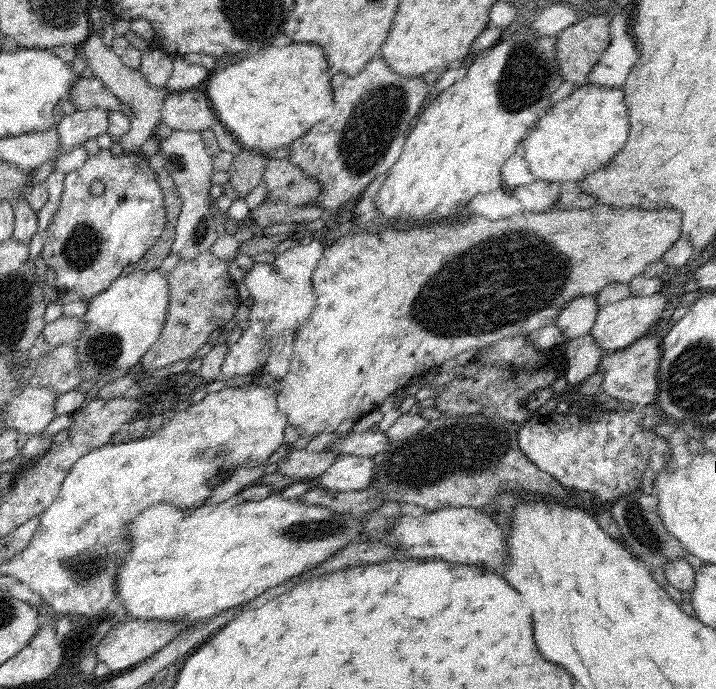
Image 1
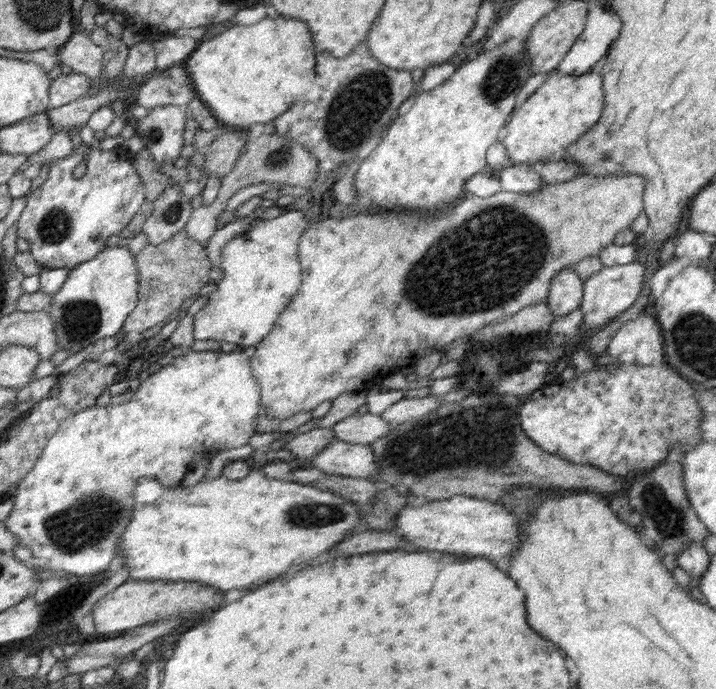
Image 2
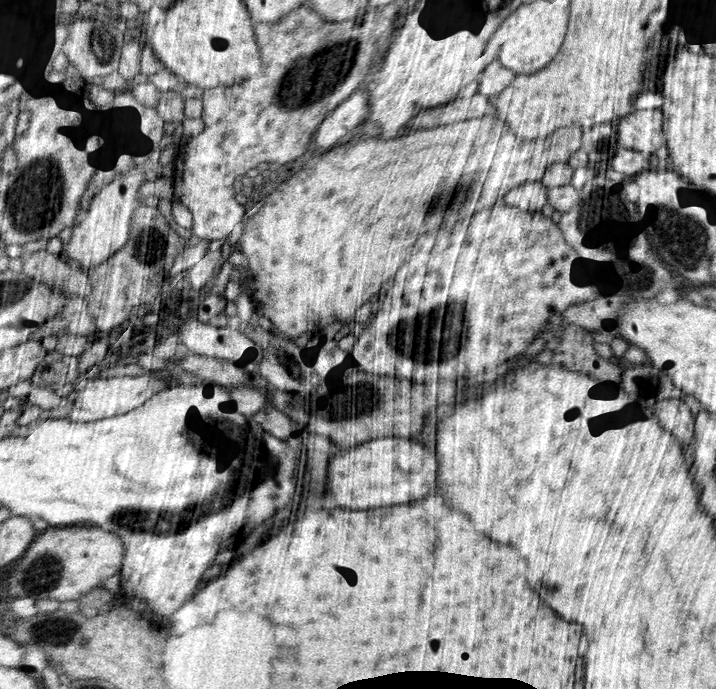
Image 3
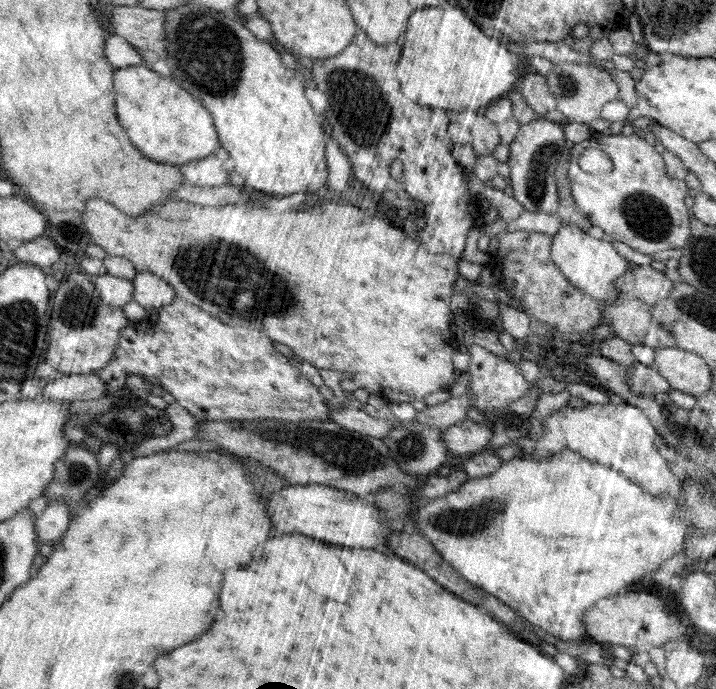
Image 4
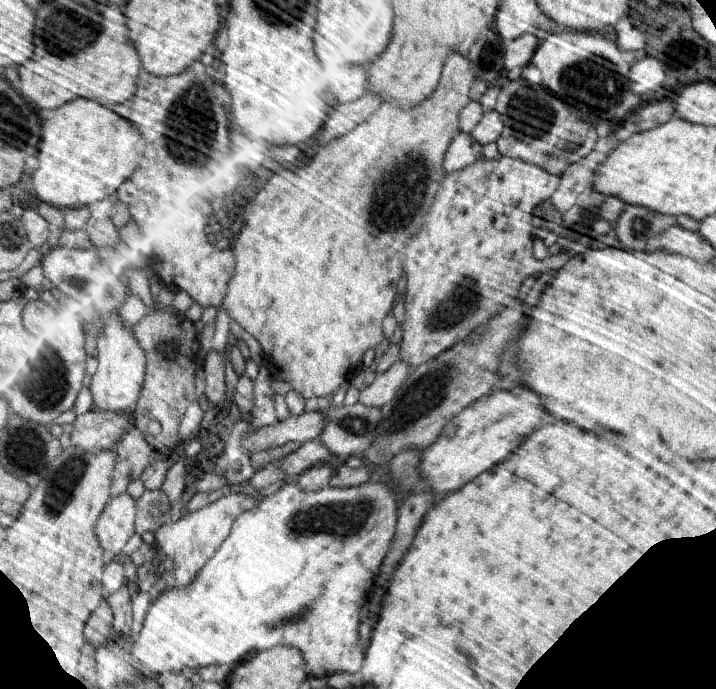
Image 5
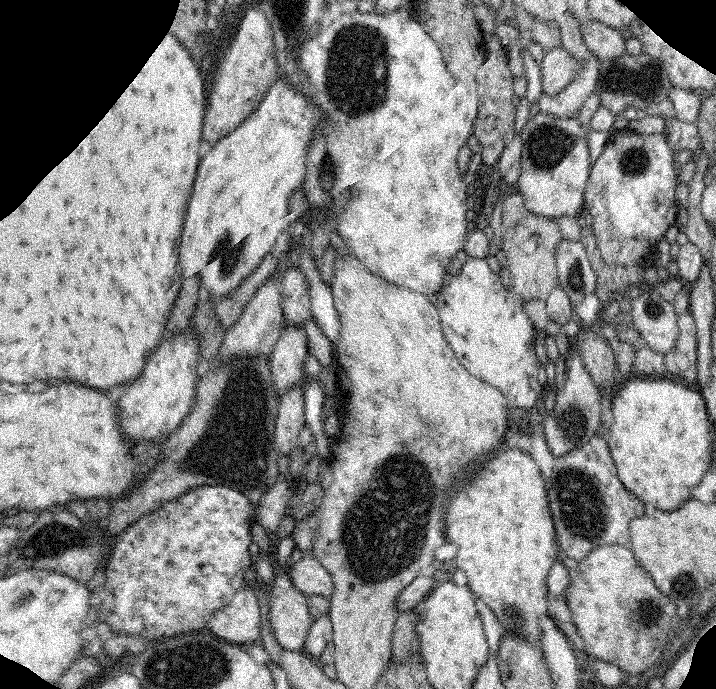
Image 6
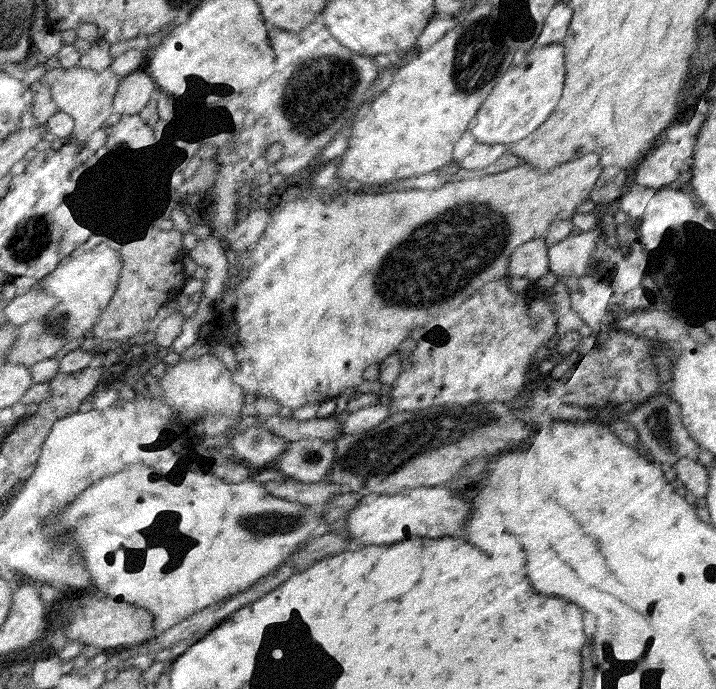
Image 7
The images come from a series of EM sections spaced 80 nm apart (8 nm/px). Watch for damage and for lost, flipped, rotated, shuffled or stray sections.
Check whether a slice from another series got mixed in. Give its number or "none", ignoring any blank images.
none

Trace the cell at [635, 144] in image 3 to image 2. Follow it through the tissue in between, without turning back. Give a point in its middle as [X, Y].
[711, 211]

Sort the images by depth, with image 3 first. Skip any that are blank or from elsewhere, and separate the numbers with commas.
3, 5, 4, 7, 1, 2, 6

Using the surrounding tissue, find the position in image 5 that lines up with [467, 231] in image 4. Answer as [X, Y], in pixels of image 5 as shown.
[185, 284]

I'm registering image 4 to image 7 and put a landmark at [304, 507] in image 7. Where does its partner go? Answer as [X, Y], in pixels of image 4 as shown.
[412, 503]

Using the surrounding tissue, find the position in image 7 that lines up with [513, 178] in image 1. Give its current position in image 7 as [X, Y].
[463, 153]

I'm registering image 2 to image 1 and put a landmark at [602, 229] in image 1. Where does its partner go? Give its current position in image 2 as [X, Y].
[568, 201]

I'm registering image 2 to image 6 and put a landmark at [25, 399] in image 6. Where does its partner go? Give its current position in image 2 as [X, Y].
[577, 647]

